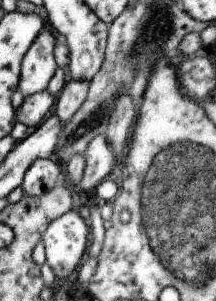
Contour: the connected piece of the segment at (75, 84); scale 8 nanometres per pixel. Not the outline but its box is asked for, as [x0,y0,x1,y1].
[56,78,91,128]

